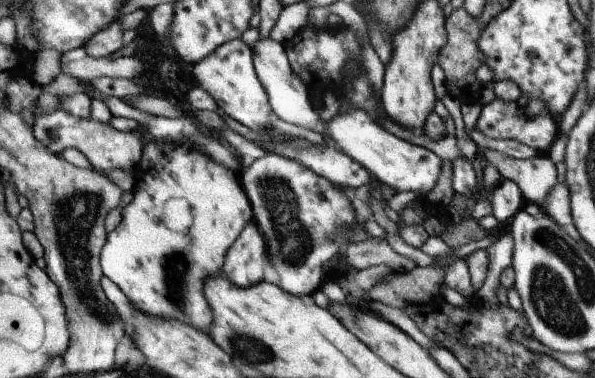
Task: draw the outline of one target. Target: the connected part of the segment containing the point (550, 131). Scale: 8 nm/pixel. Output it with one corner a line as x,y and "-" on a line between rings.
495,99
491,103
484,105
476,129
487,138
493,140
516,140
526,144
528,147
533,147
541,154
547,154
557,141
558,120
543,114
536,115
536,117
529,120
523,114
524,109
519,111
516,101
514,103
503,103
503,101

